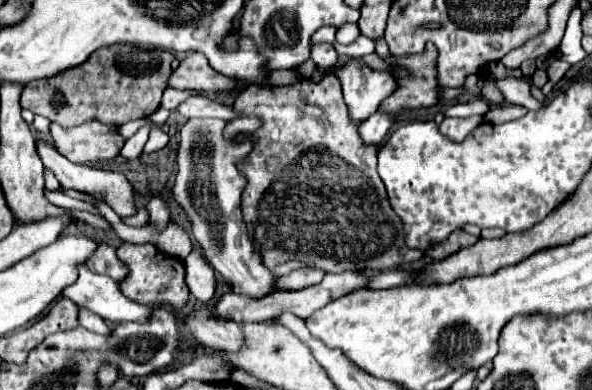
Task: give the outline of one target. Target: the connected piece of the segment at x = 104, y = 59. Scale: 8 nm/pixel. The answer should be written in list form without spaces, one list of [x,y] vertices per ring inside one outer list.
[[[100,47],[100,51],[94,51],[80,67],[28,83],[20,105],[64,127],[76,127],[92,117],[98,117],[102,123],[124,125],[132,119],[148,117],[160,107],[162,93],[172,75],[172,61],[174,55],[162,49],[130,49],[116,53],[110,47]]]

